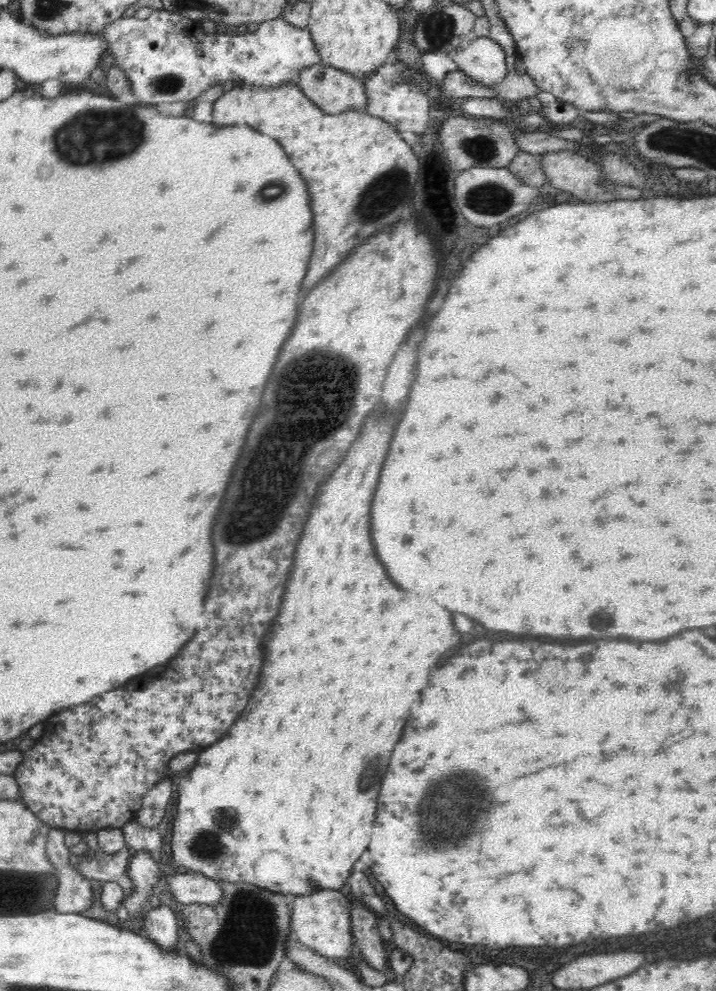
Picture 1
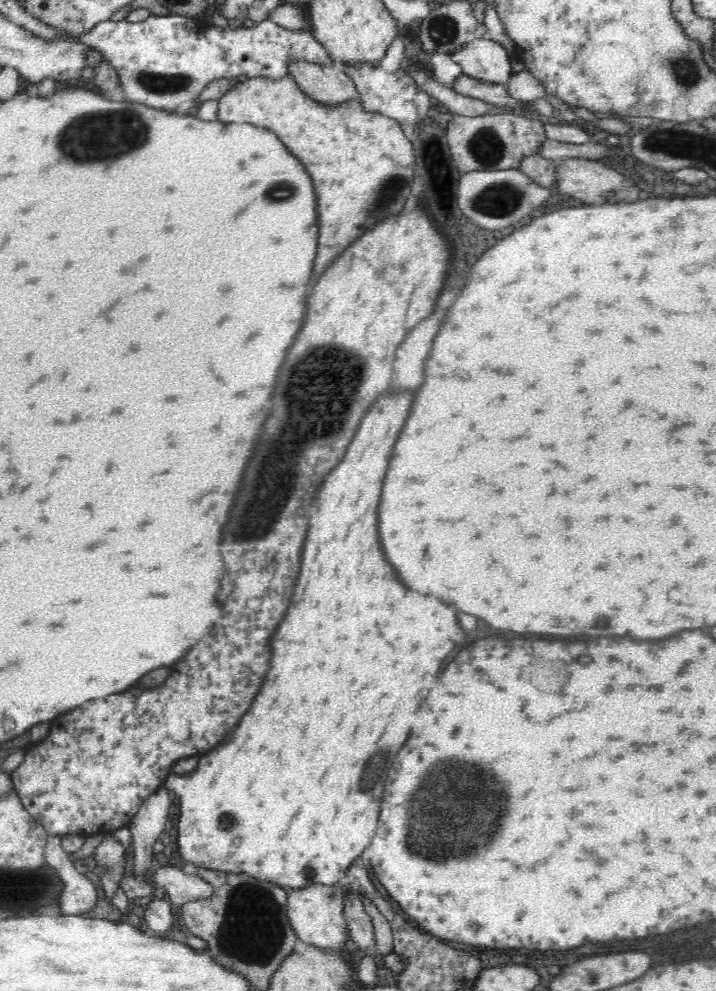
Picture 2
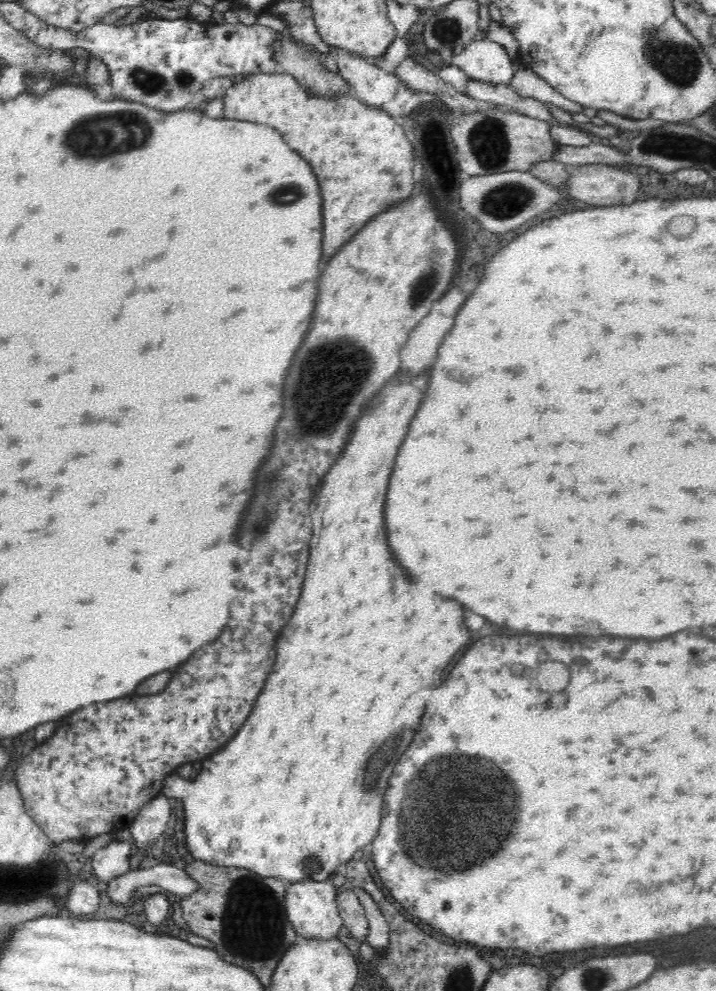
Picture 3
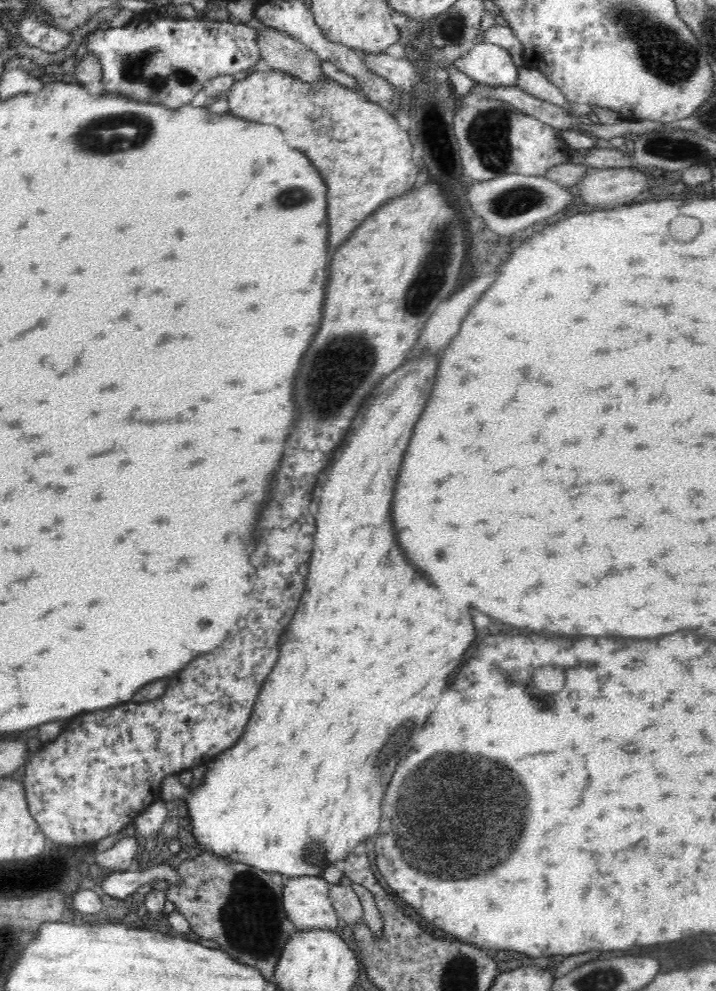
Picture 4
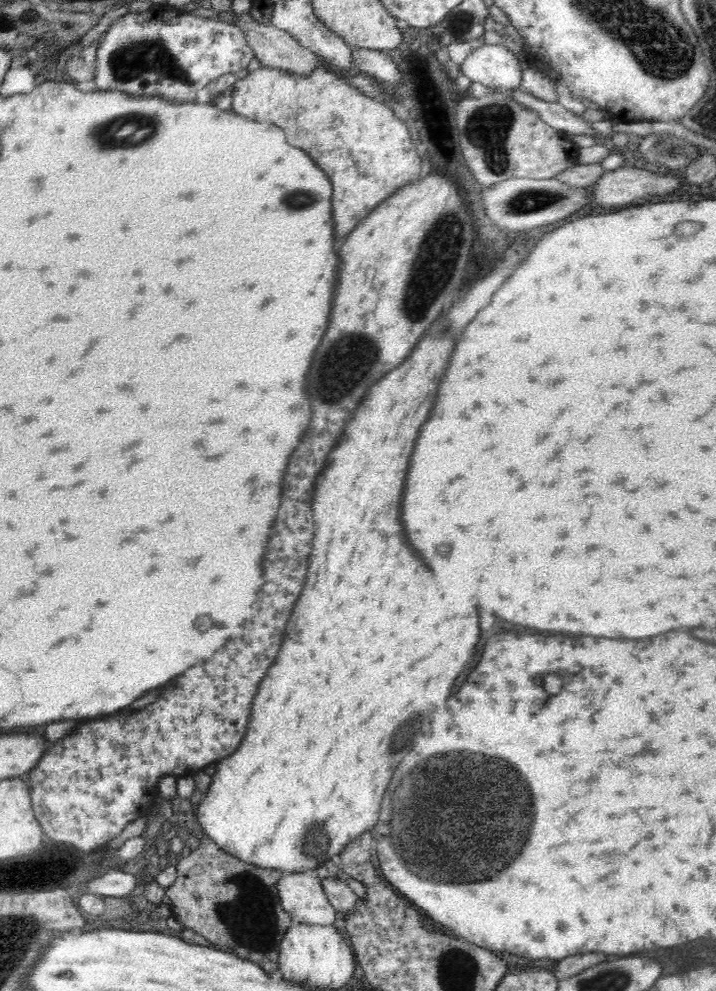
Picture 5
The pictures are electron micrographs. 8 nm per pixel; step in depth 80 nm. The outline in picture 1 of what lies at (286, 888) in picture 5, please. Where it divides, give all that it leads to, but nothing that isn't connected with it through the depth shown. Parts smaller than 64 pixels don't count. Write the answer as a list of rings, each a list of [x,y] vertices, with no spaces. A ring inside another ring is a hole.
[[[322,888],[312,894],[296,895],[291,911],[291,931],[306,947],[329,959],[348,958],[354,951],[351,933],[351,898],[348,892]]]

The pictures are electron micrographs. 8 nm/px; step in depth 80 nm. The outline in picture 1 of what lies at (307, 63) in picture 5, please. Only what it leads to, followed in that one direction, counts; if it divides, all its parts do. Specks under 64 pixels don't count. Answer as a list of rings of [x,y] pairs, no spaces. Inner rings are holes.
[[[322,63],[304,68],[298,76],[303,93],[326,114],[342,114],[348,110],[366,111],[366,87],[360,77],[327,67]]]

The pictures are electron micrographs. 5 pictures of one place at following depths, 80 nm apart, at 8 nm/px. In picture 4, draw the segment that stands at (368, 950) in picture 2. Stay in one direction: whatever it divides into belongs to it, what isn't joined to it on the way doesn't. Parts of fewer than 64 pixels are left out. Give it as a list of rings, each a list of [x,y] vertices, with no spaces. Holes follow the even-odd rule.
[[[329,884],[330,900],[335,908],[337,915],[352,928],[362,922],[363,908],[360,897],[355,893],[351,886],[337,884]]]

